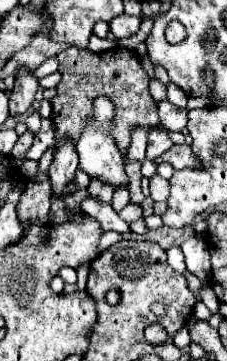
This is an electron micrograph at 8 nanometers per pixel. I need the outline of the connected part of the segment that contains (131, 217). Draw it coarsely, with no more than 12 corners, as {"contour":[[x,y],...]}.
{"contour":[[132,203],[120,211],[126,223],[142,217],[142,207]]}

